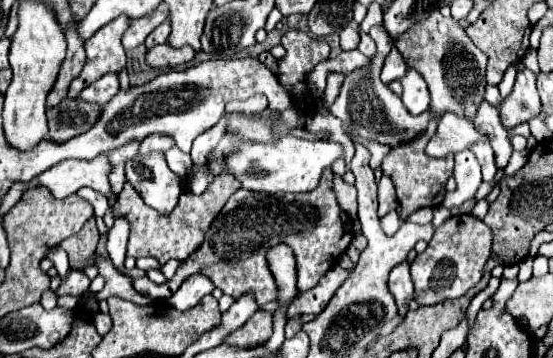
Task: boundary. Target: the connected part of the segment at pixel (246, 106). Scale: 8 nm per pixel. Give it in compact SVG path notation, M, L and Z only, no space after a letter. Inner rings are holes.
M265 96L251 97L246 102L230 102L226 106L226 112L244 112L244 114L258 114L268 107L268 101Z

